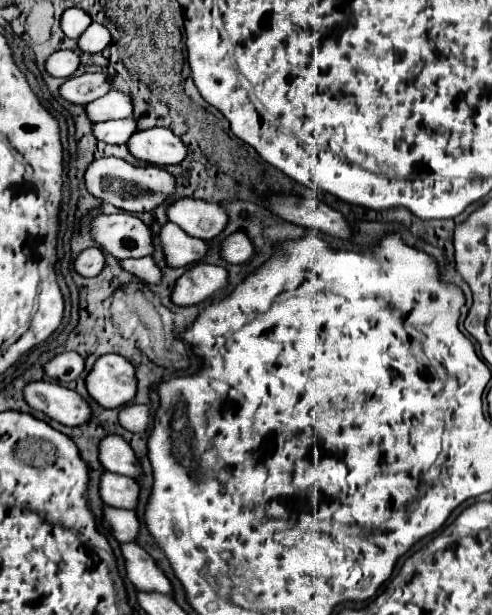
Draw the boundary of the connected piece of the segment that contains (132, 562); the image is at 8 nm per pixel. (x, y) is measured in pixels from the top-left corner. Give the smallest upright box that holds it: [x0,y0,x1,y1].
[121,542,171,594]

